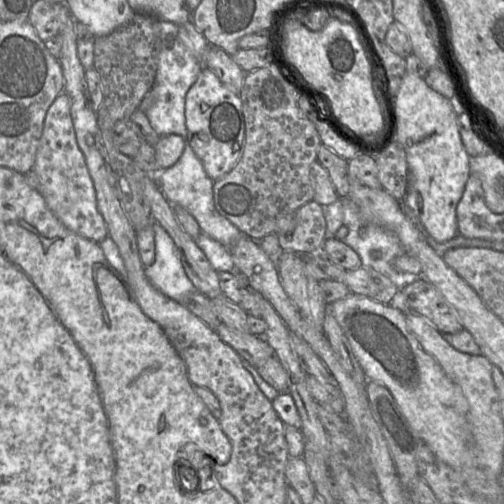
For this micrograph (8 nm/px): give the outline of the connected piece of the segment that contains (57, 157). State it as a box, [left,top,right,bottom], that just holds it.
[33,92,108,243]

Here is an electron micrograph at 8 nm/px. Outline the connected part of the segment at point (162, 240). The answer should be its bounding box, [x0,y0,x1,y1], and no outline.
[145,223,196,302]

